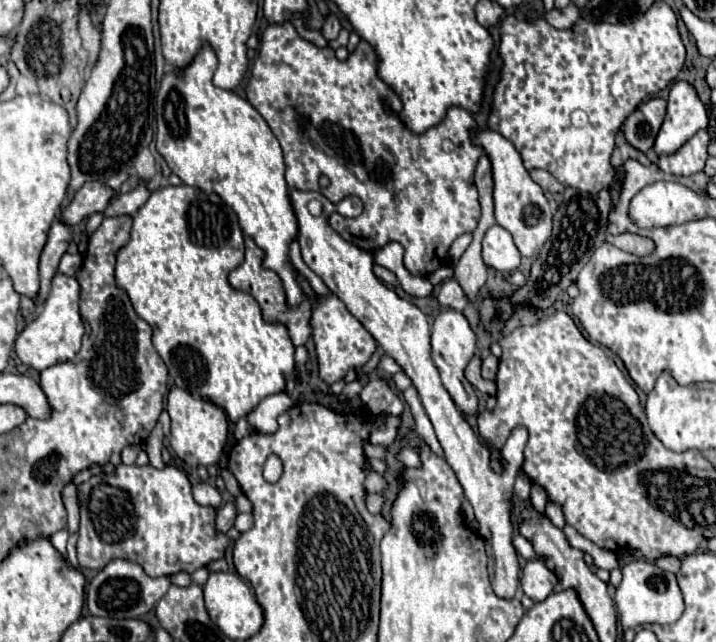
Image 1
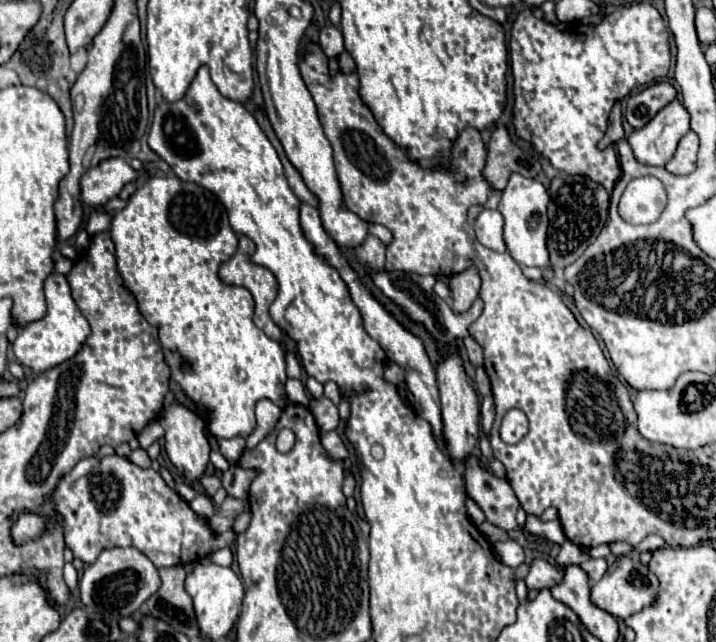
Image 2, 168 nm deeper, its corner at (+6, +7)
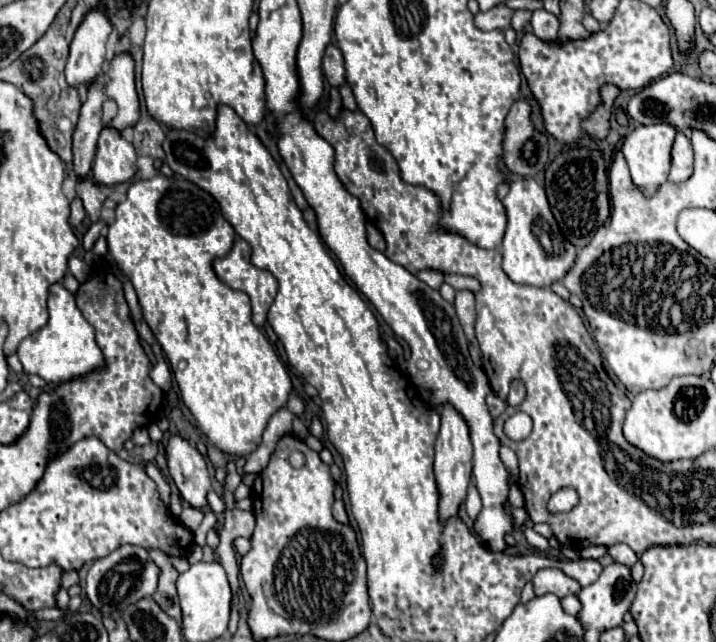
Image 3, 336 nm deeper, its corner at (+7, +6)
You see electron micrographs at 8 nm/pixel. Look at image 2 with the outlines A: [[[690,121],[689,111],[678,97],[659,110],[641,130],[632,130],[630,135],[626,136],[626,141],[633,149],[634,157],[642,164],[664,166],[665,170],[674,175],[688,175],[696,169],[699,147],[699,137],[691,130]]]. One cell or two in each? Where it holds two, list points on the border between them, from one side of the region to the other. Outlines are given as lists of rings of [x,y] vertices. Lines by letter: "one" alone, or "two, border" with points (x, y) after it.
A: two, border (690, 130), (678, 141), (672, 156), (665, 165)

